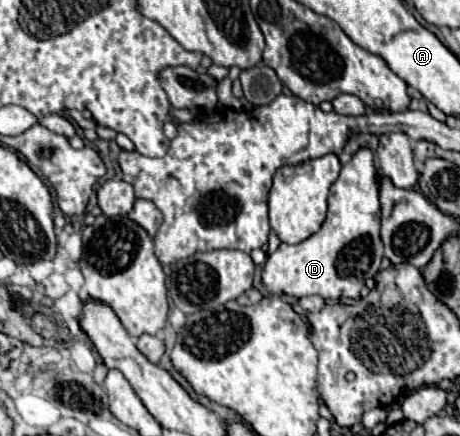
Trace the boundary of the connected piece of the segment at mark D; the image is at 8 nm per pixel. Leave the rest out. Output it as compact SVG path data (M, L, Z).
M360 148L348 164L342 166L338 180L330 188L328 196L328 216L326 222L322 224L320 232L312 234L300 244L280 244L278 250L268 256L264 270L262 270L262 282L264 288L270 294L286 294L292 298L300 296L310 296L318 294L322 298L338 300L338 298L356 298L366 280L370 280L378 270L380 262L384 258L384 244L380 238L380 216L382 216L382 206L380 206L380 174L374 164L374 154L370 148Z

